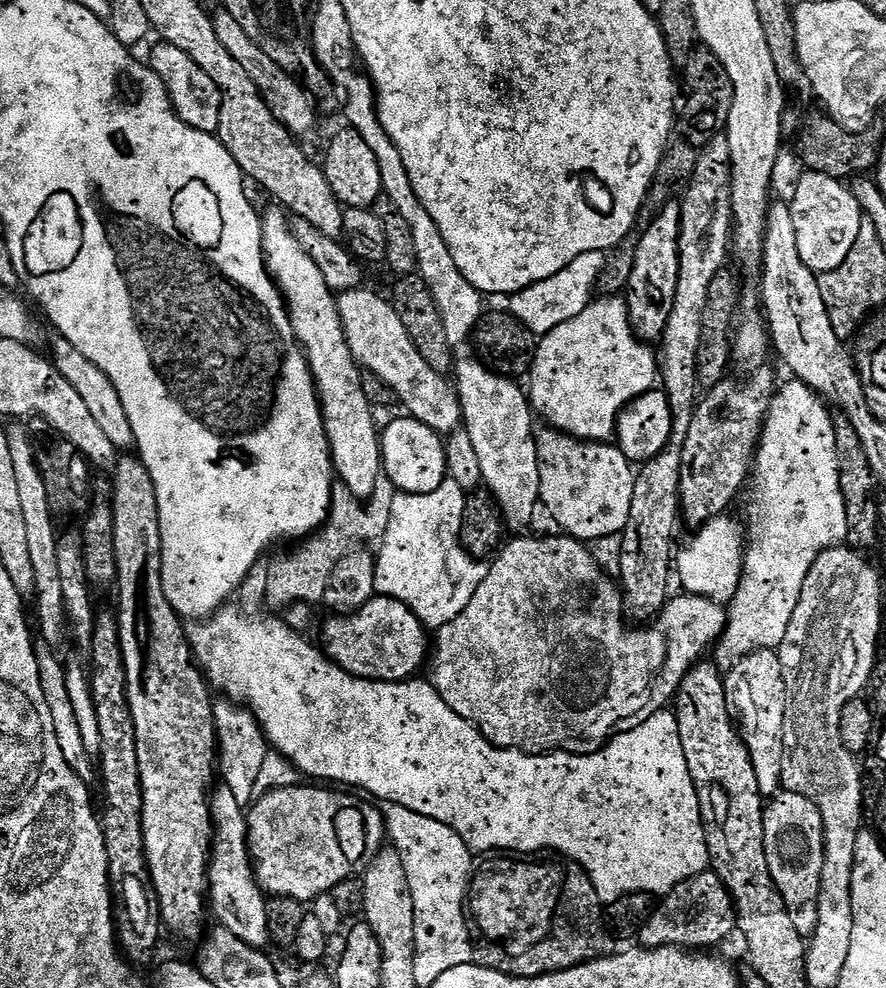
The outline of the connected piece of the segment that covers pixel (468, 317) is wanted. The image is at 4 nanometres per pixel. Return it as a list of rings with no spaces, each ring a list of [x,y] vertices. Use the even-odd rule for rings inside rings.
[[[355,72],[350,80],[343,82],[340,87],[345,98],[342,113],[344,112],[348,120],[347,125],[356,132],[360,132],[362,138],[365,138],[370,148],[374,150],[375,157],[378,158],[379,169],[382,170],[383,193],[390,198],[391,202],[397,204],[398,209],[403,209],[402,215],[405,220],[408,220],[413,231],[415,258],[418,261],[419,271],[429,284],[437,306],[444,315],[446,330],[450,334],[456,335],[457,332],[458,335],[464,336],[472,327],[473,331],[485,315],[483,293],[473,285],[458,266],[455,253],[445,241],[431,213],[424,206],[415,189],[412,177],[408,173],[408,168],[405,166],[404,159],[401,158],[401,152],[396,148],[376,111],[375,99],[371,99],[371,96],[374,96],[371,83],[365,80],[358,72]]]

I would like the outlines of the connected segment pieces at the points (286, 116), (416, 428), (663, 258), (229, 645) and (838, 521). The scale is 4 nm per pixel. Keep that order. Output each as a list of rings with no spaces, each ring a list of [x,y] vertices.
[[[231,10],[223,11],[215,13],[214,16],[216,33],[222,41],[222,46],[226,46],[226,50],[230,50],[230,54],[234,54],[234,58],[238,58],[238,62],[242,62],[242,66],[246,66],[250,78],[254,78],[254,82],[264,95],[264,101],[270,106],[270,110],[276,115],[278,122],[282,122],[282,126],[290,129],[293,136],[304,138],[304,135],[316,124],[316,108],[318,112],[316,97],[305,89],[297,77],[293,76],[291,72],[282,70],[282,66],[278,66],[278,62],[274,62],[274,58],[270,58],[270,54],[266,54],[266,50],[262,50],[256,44],[254,38],[240,24],[240,19],[235,13]]]
[[[404,414],[382,432],[384,467],[400,483],[403,491],[430,494],[442,486],[448,476],[448,454],[441,433],[411,415]]]
[[[671,199],[657,213],[644,234],[639,237],[636,247],[636,261],[632,271],[632,283],[628,296],[629,311],[633,323],[638,327],[643,339],[656,342],[664,335],[670,316],[674,314],[674,304],[678,298],[678,280],[680,278],[680,238],[681,210],[683,205],[677,199]]]
[[[225,606],[211,617],[212,625],[208,628],[208,636],[212,641],[208,644],[208,652],[212,655],[213,662],[224,671],[225,682],[233,684],[252,702],[251,709],[265,728],[271,747],[292,759],[305,773],[307,771],[322,779],[319,781],[337,780],[340,784],[361,784],[362,787],[369,788],[374,795],[381,796],[384,802],[401,804],[418,814],[426,814],[428,818],[434,818],[453,828],[467,840],[469,848],[476,854],[480,852],[492,854],[497,850],[502,852],[551,850],[553,853],[567,856],[569,860],[576,861],[586,869],[595,882],[601,901],[605,905],[613,904],[618,898],[635,892],[666,894],[686,878],[709,871],[708,835],[704,832],[700,798],[686,760],[686,750],[680,737],[680,727],[676,721],[675,711],[653,712],[650,718],[641,720],[639,724],[631,725],[627,730],[617,731],[607,743],[592,750],[597,752],[592,752],[589,756],[579,756],[576,753],[579,751],[576,750],[548,750],[543,754],[537,754],[532,750],[501,748],[500,745],[492,743],[471,720],[462,718],[462,714],[453,710],[444,700],[444,695],[438,691],[435,683],[428,681],[427,684],[426,681],[420,680],[421,678],[363,680],[361,676],[352,676],[345,668],[339,668],[319,647],[316,649],[307,640],[309,638],[307,635],[292,629],[287,619],[279,620],[276,616],[255,616],[252,612],[243,612],[240,608],[232,607]]]
[[[796,378],[789,381],[772,397],[754,457],[754,468],[757,473],[760,471],[760,488],[764,491],[760,496],[760,504],[764,507],[764,525],[760,528],[760,541],[752,549],[749,547],[743,557],[740,588],[730,603],[728,625],[714,648],[715,659],[724,666],[735,664],[759,648],[779,649],[786,638],[786,630],[790,630],[790,618],[794,618],[806,576],[810,574],[818,554],[843,545],[850,536],[835,442],[836,421],[833,414],[828,413],[829,405],[807,384]]]

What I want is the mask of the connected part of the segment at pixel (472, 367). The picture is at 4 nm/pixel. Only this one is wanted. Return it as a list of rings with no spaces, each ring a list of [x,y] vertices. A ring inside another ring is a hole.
[[[457,363],[454,384],[464,409],[466,431],[482,462],[483,483],[495,496],[509,529],[524,528],[541,507],[540,467],[537,437],[532,434],[533,401],[515,379],[487,368],[484,364]]]

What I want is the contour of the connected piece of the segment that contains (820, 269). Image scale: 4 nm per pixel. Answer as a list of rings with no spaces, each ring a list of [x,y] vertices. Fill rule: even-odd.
[[[805,171],[798,183],[798,194],[790,204],[798,251],[806,266],[817,274],[838,270],[846,262],[846,254],[854,250],[854,242],[858,242],[860,227],[866,219],[856,192],[840,180],[843,179],[831,172]]]

